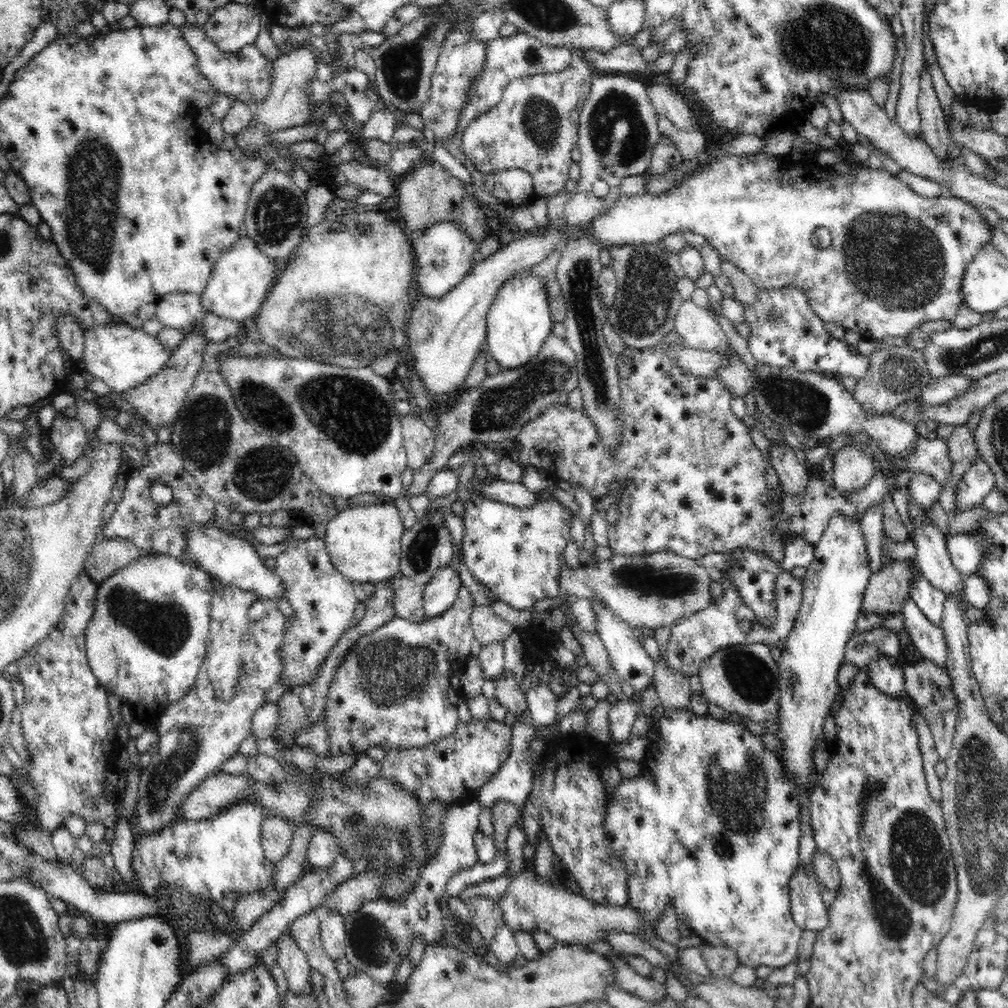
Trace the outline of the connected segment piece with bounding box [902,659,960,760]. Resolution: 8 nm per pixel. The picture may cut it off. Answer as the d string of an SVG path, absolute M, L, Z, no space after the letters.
M923 659L922 662L913 665L902 666L905 675L904 692L913 700L918 711L924 716L928 727L935 740L939 760L945 760L952 748L953 736L958 718L958 699L952 689L953 683L947 674L947 670L934 664L932 661Z

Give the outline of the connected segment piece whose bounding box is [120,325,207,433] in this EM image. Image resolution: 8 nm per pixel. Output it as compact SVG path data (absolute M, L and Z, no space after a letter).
M191 326L188 328L184 340L172 352L170 360L164 364L163 370L160 370L156 376L150 376L131 390L120 393L122 400L127 400L132 406L132 411L136 410L156 433L160 428L168 427L172 430L176 424L176 418L178 418L178 414L180 414L180 410L188 398L188 392L194 382L193 378L196 378L200 372L200 366L202 366L202 358L204 358L204 350L206 350L207 344L206 337Z

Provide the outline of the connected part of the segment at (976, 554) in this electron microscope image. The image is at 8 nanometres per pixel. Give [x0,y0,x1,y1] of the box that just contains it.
[947,532,991,577]

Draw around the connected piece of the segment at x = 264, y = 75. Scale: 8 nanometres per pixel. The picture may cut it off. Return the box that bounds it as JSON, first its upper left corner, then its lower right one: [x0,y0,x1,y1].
[179,23,274,108]

